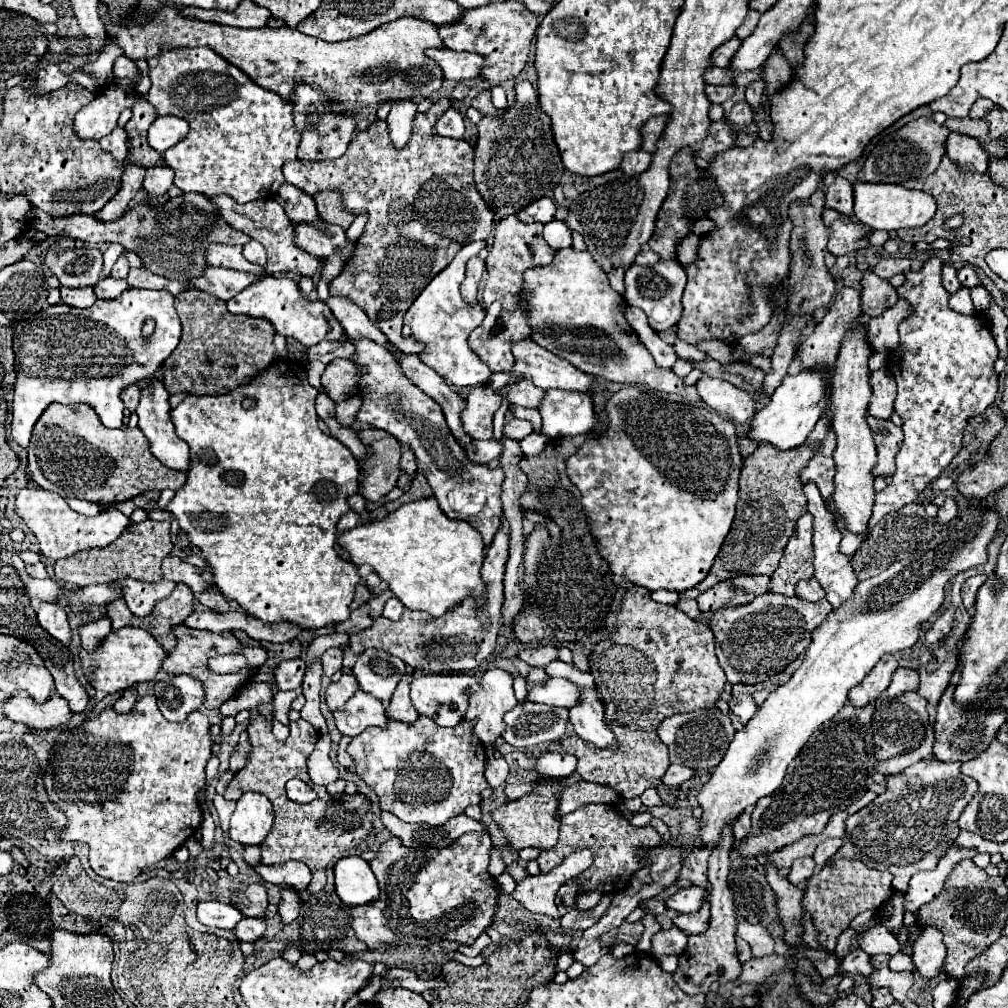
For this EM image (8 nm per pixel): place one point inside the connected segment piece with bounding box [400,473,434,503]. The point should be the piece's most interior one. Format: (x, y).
(419, 488)

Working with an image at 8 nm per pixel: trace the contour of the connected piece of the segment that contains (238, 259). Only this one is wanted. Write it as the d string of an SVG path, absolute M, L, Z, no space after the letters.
M220 243L210 245L210 249L206 251L206 261L212 267L226 267L226 269L236 269L236 271L254 273L254 275L264 273L262 265L254 265L246 261L242 257L242 247L234 247L234 245L220 245Z

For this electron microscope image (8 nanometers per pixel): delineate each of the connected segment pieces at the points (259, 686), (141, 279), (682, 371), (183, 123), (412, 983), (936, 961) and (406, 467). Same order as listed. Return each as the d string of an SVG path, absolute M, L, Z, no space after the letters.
M264 681L264 683L250 683L246 689L242 689L242 693L238 693L236 697L228 699L222 707L220 713L222 717L226 715L236 715L242 709L252 709L252 707L260 707L270 703L272 699L272 683Z
M140 267L140 269L130 269L128 273L128 285L130 287L144 287L144 289L166 289L170 291L172 295L184 291L188 285L186 283L180 283L180 281L172 281L172 279L166 279L166 277L160 277L160 275L154 275L150 269L146 267Z
M678 357L672 367L672 371L680 377L685 377L693 370L693 368L694 366L692 360Z
M174 115L158 117L148 129L148 143L152 149L156 149L162 155L166 149L182 141L188 135L188 129L190 129L188 121L182 117Z
M394 967L390 969L382 981L390 981L390 979L396 979L402 987L410 989L410 991L416 991L416 993L422 993L426 989L436 989L440 985L446 985L446 979L444 977L430 977L430 979L420 979L414 971L408 971L408 969L400 969L400 967Z
M934 927L922 929L922 933L920 933L918 941L914 941L912 949L914 949L912 961L916 965L916 971L924 979L932 979L942 971L946 949L942 945L942 933L938 933L938 929L934 929Z
M404 449L402 459L400 459L400 469L406 471L408 475L412 475L416 471L416 459L414 459L414 451L412 449Z

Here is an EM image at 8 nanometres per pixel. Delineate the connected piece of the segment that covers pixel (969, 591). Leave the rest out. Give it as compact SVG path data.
M974 575L970 579L966 579L966 583L962 585L962 601L964 601L964 607L974 613L974 601L976 601L976 593L978 589L982 587L982 583L986 581L988 577L986 575Z

